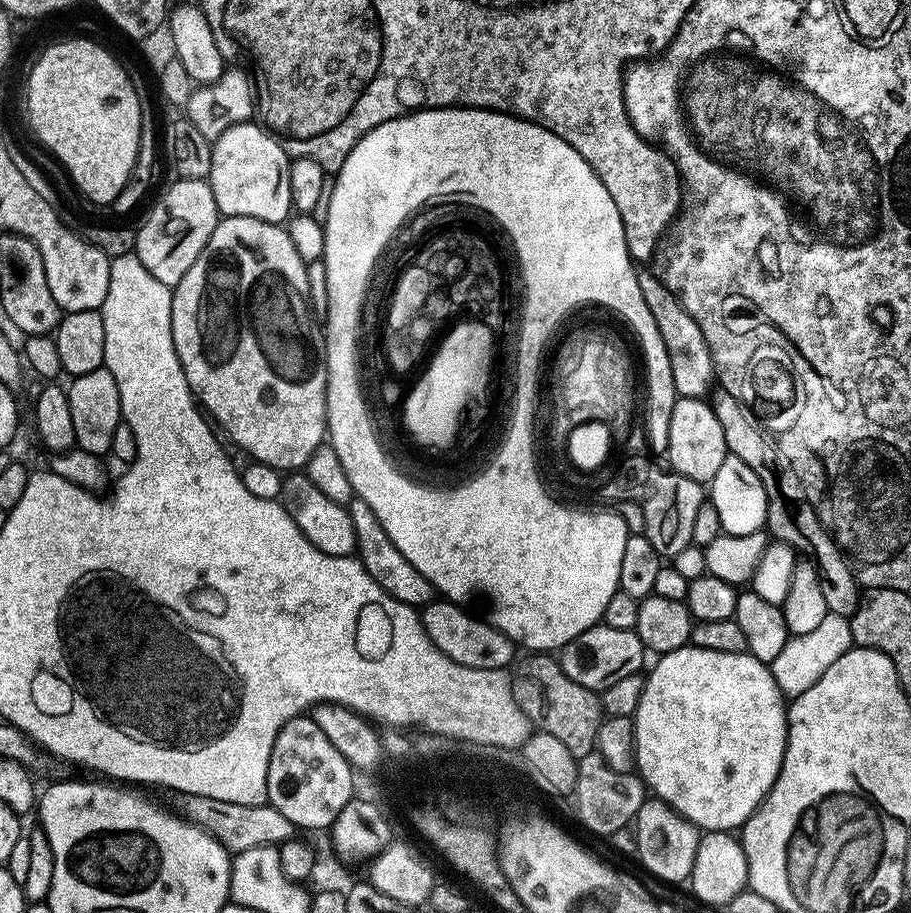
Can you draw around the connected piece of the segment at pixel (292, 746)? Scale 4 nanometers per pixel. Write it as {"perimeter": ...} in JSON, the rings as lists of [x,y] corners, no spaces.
{"perimeter":[[[301,714],[288,722],[276,736],[266,774],[266,800],[286,814],[297,829],[328,830],[340,811],[354,798],[352,775],[352,765],[334,748],[323,730],[307,715]]]}

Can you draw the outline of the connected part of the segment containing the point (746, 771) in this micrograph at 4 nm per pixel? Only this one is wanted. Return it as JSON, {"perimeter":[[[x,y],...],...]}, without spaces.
{"perimeter":[[[685,646],[674,650],[673,652],[665,652],[659,657],[660,660],[652,668],[652,673],[647,673],[644,682],[644,692],[640,695],[640,701],[636,706],[634,713],[634,768],[638,773],[641,780],[650,789],[653,797],[659,798],[664,801],[668,807],[673,811],[680,813],[685,820],[689,820],[692,824],[695,824],[697,829],[700,830],[736,830],[743,825],[744,821],[756,811],[758,805],[764,800],[764,796],[772,788],[772,783],[776,781],[776,775],[780,772],[780,763],[784,757],[784,748],[788,745],[788,717],[786,715],[786,700],[782,695],[779,686],[774,682],[772,677],[772,669],[767,664],[763,664],[761,660],[755,660],[748,652],[742,654],[718,654],[714,650],[706,650],[705,648],[698,648],[695,646]]]}

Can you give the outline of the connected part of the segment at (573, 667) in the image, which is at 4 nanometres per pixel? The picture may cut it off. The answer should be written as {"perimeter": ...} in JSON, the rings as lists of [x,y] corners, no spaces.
{"perimeter":[[[603,622],[596,624],[590,630],[578,634],[559,653],[558,667],[574,682],[578,682],[581,689],[597,688],[603,690],[610,687],[618,678],[635,676],[644,664],[646,649],[640,637],[633,630],[614,630]]]}

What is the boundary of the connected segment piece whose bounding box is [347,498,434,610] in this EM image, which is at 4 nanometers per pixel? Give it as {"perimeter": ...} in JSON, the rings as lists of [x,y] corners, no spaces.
{"perimeter":[[[359,498],[353,499],[352,503],[347,505],[347,510],[354,522],[358,559],[370,574],[370,578],[374,578],[374,582],[378,582],[378,586],[382,586],[382,590],[386,590],[390,598],[409,604],[412,608],[420,610],[425,604],[432,603],[434,599],[432,583],[408,561],[406,554],[402,554],[398,546],[394,546],[390,534],[386,534],[382,522],[378,522],[374,510],[370,510],[370,506],[366,506],[366,502]]]}

